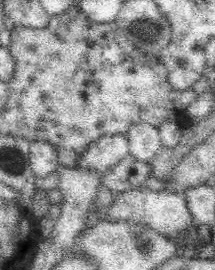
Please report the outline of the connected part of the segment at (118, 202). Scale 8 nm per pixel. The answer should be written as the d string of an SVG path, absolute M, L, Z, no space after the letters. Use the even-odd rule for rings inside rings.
M145 186L132 187L130 190L116 193L114 203L104 211L104 219L142 222L167 238L176 237L178 233L190 229L195 221L186 203L185 193L176 193L166 189L154 191Z

